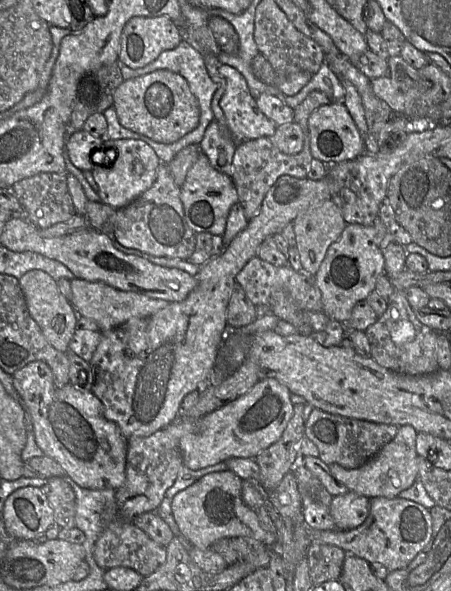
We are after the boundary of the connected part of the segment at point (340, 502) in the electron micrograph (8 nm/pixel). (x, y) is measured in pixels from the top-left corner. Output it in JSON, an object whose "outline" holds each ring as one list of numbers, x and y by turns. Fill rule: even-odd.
{"outline":[[353,491,333,497,330,515,338,530,351,530,362,525,370,513,370,499]]}

